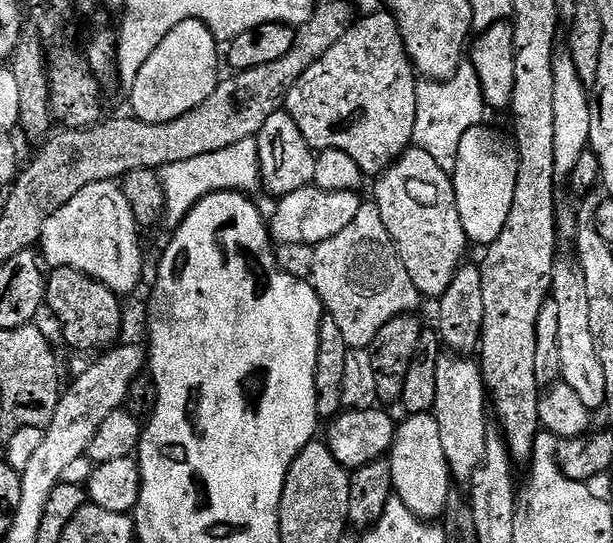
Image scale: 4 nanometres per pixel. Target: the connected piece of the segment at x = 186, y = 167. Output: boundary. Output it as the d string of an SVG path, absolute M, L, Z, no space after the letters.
M256 138L239 141L239 145L227 145L227 149L219 149L219 153L203 153L203 157L191 157L191 161L175 161L175 165L160 168L159 174L165 194L163 219L173 229L185 220L187 213L191 213L195 205L199 205L199 201L203 201L203 197L220 191L240 191L241 194L248 195L266 221L273 219L277 212L278 196L270 195L261 181Z

